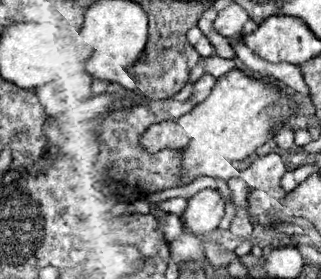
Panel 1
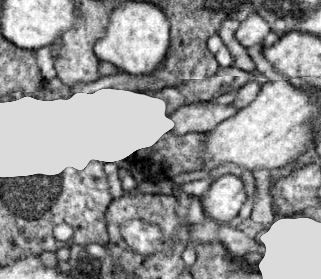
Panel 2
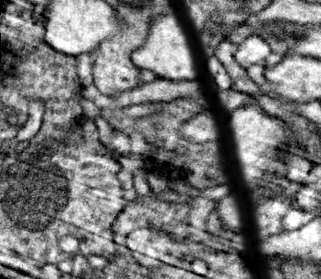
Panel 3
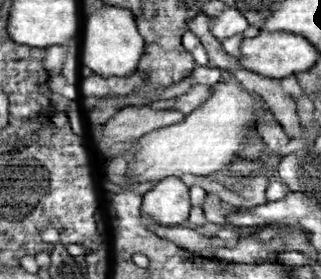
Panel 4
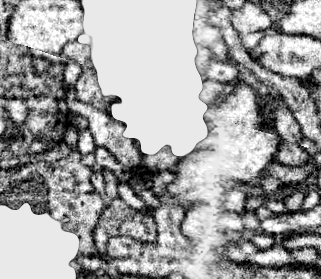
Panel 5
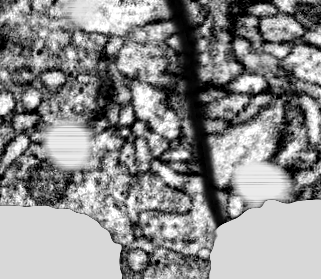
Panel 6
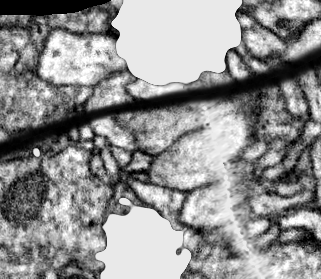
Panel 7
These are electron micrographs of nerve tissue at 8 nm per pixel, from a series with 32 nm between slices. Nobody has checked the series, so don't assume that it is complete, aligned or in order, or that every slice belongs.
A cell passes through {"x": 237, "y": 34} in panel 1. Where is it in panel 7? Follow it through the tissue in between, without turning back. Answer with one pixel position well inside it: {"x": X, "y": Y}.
{"x": 260, "y": 42}

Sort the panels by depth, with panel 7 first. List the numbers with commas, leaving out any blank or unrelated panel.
7, 6, 5, 4, 3, 2, 1

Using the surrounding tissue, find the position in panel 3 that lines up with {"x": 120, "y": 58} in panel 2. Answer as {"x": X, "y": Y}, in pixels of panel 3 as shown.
{"x": 160, "y": 64}

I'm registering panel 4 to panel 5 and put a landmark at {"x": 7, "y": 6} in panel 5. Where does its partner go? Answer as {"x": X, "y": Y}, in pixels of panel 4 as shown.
{"x": 9, "y": 2}

